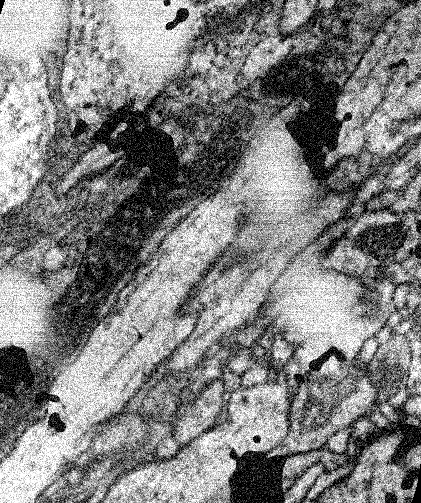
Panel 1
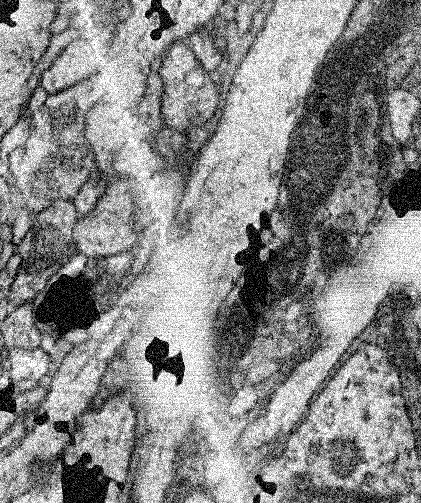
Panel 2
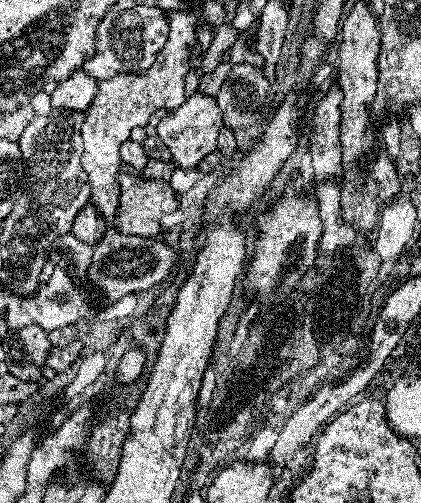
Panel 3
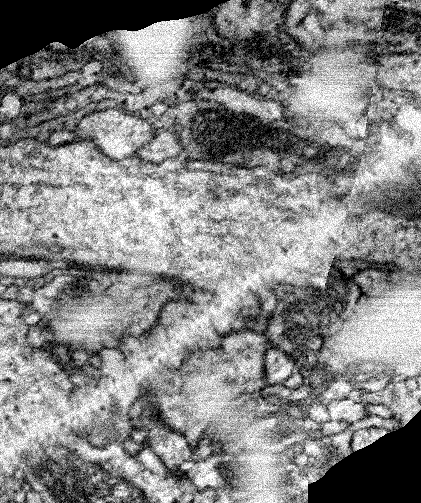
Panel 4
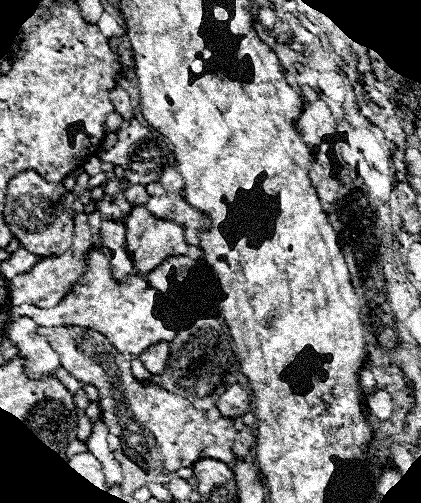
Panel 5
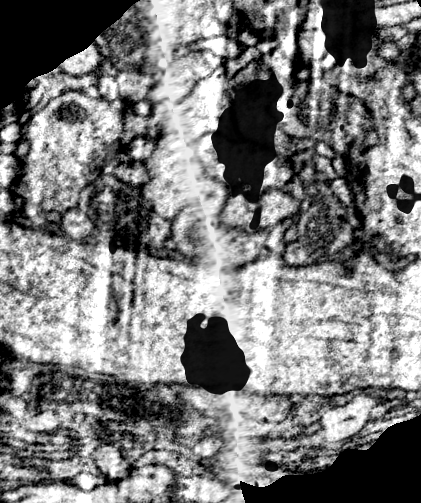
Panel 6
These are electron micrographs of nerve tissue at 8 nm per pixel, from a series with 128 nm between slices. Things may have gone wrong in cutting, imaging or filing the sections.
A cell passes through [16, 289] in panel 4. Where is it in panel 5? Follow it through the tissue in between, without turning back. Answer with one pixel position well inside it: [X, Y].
[121, 99]

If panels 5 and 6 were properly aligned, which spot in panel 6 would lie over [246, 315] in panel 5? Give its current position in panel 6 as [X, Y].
[140, 266]

